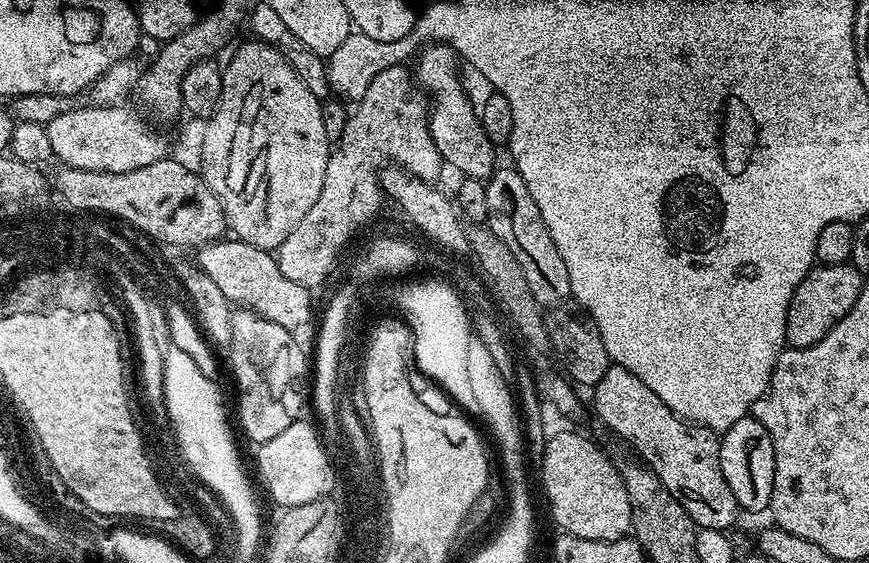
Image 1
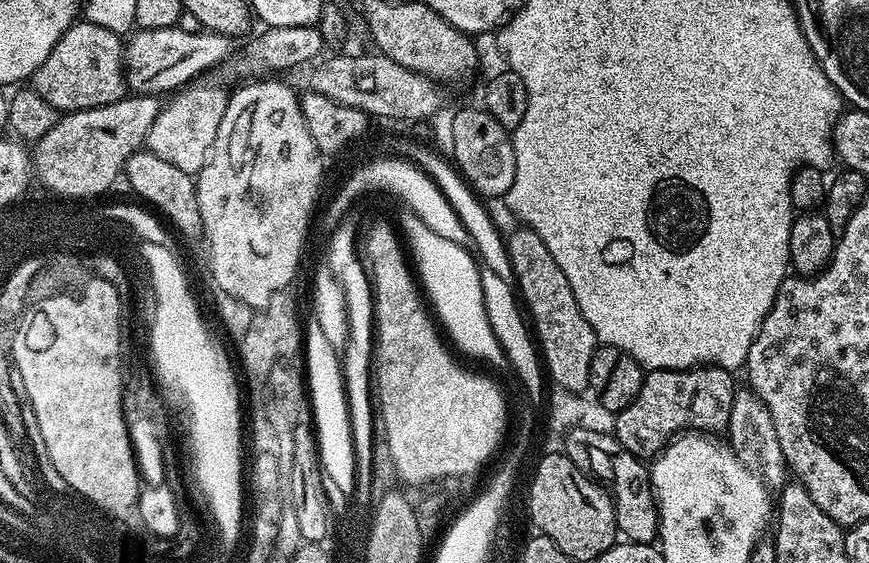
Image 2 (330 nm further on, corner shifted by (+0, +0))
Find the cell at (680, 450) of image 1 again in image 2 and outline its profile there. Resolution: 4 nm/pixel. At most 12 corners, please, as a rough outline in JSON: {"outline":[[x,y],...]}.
{"outline":[[715,366],[649,371],[616,439],[652,458],[723,433],[738,387]]}

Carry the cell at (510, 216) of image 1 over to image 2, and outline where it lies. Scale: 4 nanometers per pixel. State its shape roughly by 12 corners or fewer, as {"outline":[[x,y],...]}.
{"outline":[[532,228],[506,243],[552,371],[580,388],[596,331]]}

